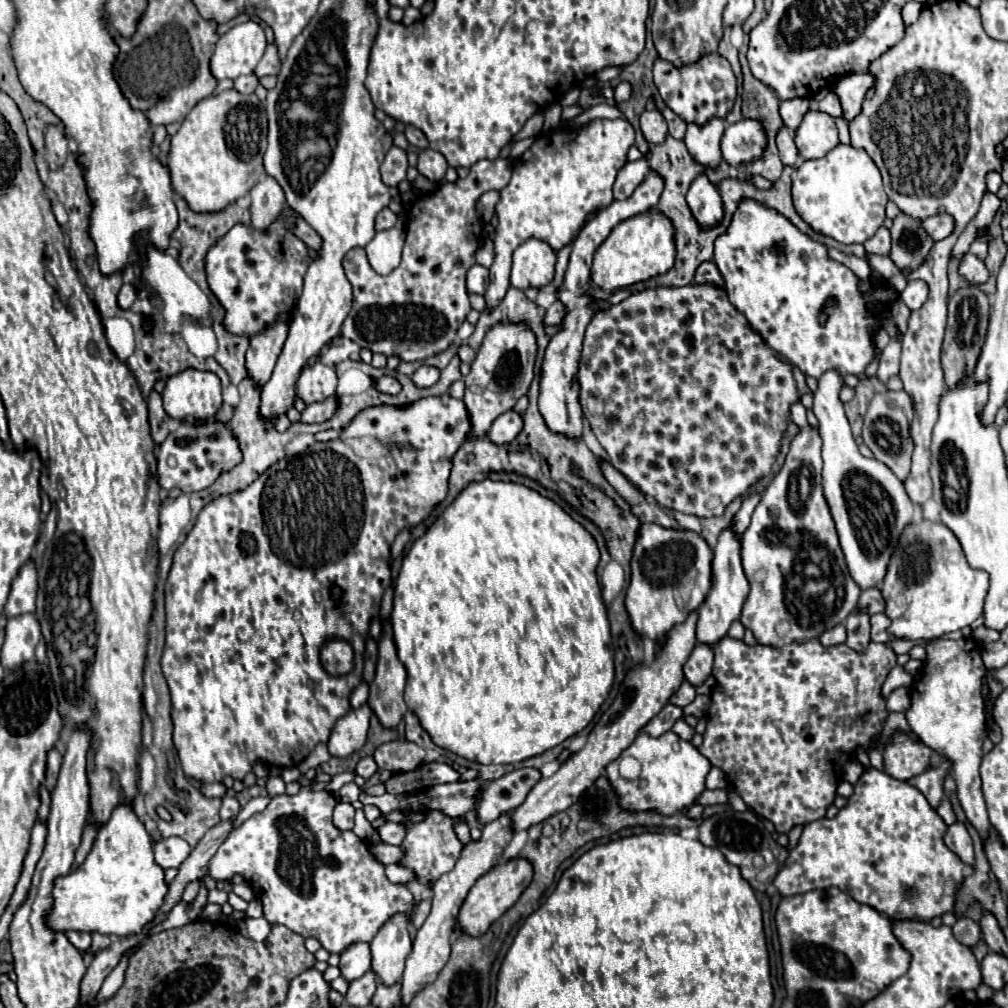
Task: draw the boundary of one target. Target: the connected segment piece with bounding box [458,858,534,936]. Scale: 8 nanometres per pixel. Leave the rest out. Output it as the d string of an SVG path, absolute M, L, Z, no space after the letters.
M512 858L502 866L494 866L490 872L480 876L478 882L472 886L472 890L468 892L458 914L458 926L462 930L468 930L470 936L482 936L492 922L496 922L508 908L514 906L514 902L532 882L532 874L534 874L534 868L526 858Z

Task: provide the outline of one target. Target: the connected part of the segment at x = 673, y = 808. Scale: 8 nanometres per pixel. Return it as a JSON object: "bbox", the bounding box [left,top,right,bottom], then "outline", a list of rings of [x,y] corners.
{"bbox":[606,732,710,814],"outline":[[[640,732],[636,740],[622,752],[622,756],[634,756],[642,764],[642,772],[636,780],[624,780],[618,774],[618,760],[606,766],[606,774],[612,780],[622,808],[638,810],[656,810],[664,814],[676,814],[684,806],[690,806],[704,792],[704,778],[710,772],[710,762],[690,744],[676,738],[674,732],[666,732],[658,738]]]}

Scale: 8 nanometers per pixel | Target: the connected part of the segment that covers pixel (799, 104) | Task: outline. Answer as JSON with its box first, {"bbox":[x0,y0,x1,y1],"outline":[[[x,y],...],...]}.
{"bbox":[780,98,812,130],"outline":[[[790,98],[780,104],[780,116],[788,128],[796,130],[806,112],[810,110],[810,106],[812,106],[810,98]]]}

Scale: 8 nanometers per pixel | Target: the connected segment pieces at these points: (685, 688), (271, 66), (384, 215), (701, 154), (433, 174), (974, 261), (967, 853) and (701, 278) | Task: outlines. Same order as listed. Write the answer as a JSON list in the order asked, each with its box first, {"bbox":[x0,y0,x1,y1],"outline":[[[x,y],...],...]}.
[{"bbox":[670,680,696,708],"outline":[[[684,680],[684,682],[680,684],[680,688],[670,696],[670,702],[684,708],[684,706],[688,706],[688,704],[694,700],[694,696],[696,696],[694,686],[692,686],[688,680]]]},{"bbox":[254,44,280,80],"outline":[[[268,44],[268,48],[266,48],[266,52],[264,52],[260,64],[256,66],[254,74],[256,74],[256,78],[260,80],[260,78],[264,78],[264,76],[278,76],[278,72],[280,72],[278,50],[276,50],[274,44]]]},{"bbox":[376,208,396,230],"outline":[[[384,208],[378,216],[376,216],[376,230],[390,230],[396,224],[396,214],[390,208]]]},{"bbox":[684,120,724,170],"outline":[[[712,120],[712,124],[704,124],[704,128],[688,124],[684,142],[688,152],[700,166],[714,170],[722,162],[720,154],[722,134],[724,134],[724,120]]]},{"bbox":[416,148,448,182],"outline":[[[426,148],[426,150],[422,150],[418,154],[418,164],[416,164],[416,168],[418,168],[418,172],[420,172],[422,176],[426,176],[430,182],[438,182],[438,180],[444,176],[448,164],[446,164],[446,160],[444,160],[444,156],[442,156],[440,152]]]},{"bbox":[960,252,990,284],"outline":[[[970,252],[964,254],[964,260],[960,264],[960,272],[970,284],[984,284],[990,278],[990,272],[988,272],[984,260],[974,256],[974,254],[970,254]]]},{"bbox":[944,822,974,866],"outline":[[[956,822],[952,824],[944,834],[944,844],[968,866],[974,866],[974,850],[972,850],[972,838],[968,836],[968,830],[964,824]]]},{"bbox":[694,262,724,288],"outline":[[[708,262],[708,264],[700,264],[700,268],[696,270],[696,278],[694,278],[696,284],[710,284],[714,288],[724,288],[724,280],[716,268],[714,262]]]}]

